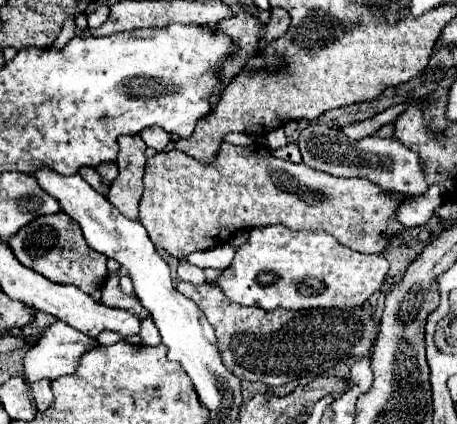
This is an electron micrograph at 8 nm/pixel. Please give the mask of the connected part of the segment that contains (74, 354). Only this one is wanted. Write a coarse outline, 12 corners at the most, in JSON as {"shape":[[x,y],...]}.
{"shape":[[54,322],[24,354],[28,384],[74,374],[98,342]]}

